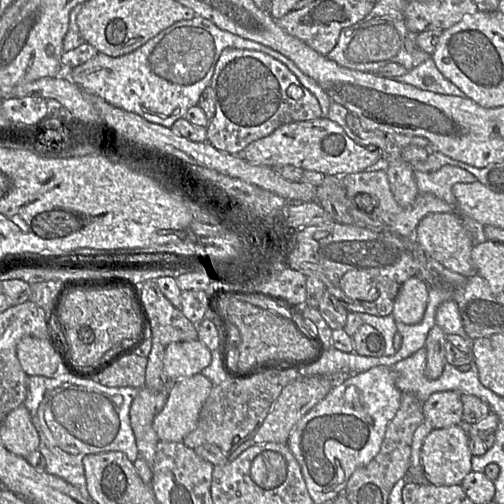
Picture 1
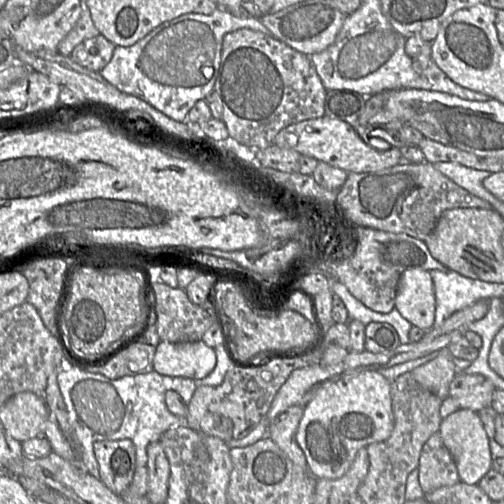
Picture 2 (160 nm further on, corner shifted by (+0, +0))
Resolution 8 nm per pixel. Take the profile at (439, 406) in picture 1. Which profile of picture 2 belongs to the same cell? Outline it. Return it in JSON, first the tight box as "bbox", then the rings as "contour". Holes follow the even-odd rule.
{"bbox":[448,373,495,412],"contour":[[[459,373],[450,383],[448,397],[455,399],[460,409],[478,412],[491,406],[495,390],[492,381],[481,374]]]}

